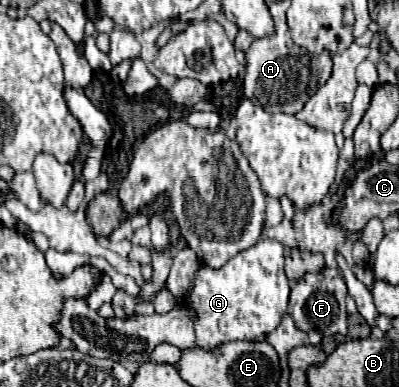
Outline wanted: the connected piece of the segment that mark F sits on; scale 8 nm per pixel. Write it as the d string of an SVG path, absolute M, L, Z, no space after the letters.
M323 269L319 273L303 275L289 297L289 315L293 317L297 329L311 331L315 329L321 335L347 335L347 311L345 311L347 285L337 269Z

